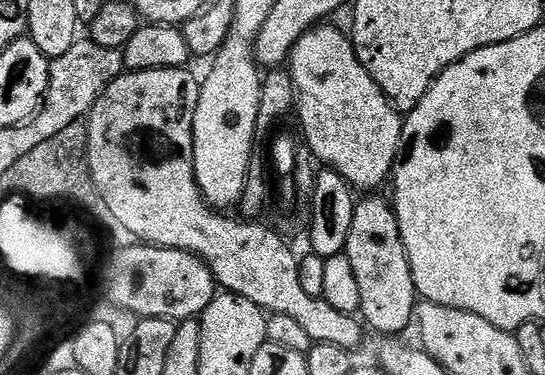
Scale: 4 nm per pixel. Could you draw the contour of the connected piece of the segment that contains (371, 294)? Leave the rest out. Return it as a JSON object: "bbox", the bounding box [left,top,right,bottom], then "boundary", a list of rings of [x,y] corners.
{"bbox":[344,194,416,334],"boundary":[[[370,194],[367,200],[359,199],[352,214],[352,230],[348,233],[348,242],[344,255],[352,262],[352,270],[356,273],[356,283],[360,286],[360,316],[367,325],[371,324],[382,334],[402,334],[406,327],[411,327],[416,316],[416,293],[414,279],[408,262],[408,254],[404,250],[404,242],[398,225],[398,215],[394,212],[389,199],[381,200],[378,194]]]}

